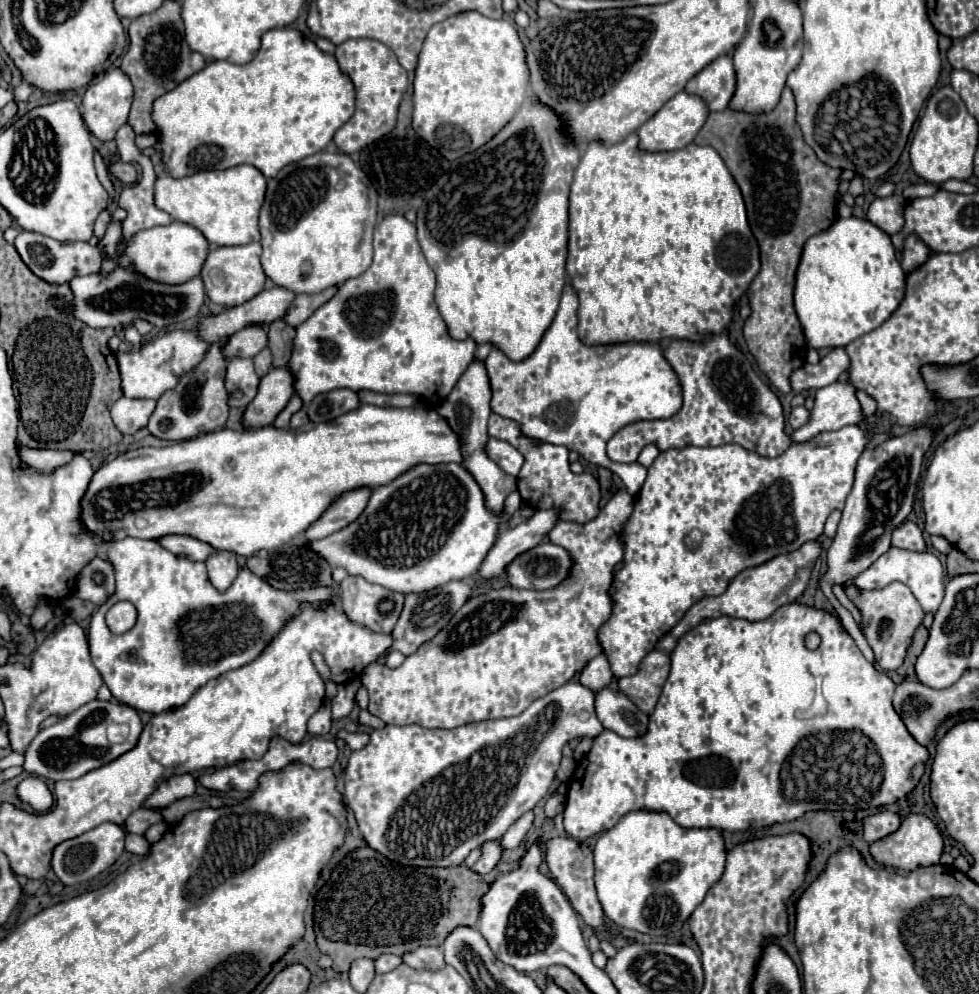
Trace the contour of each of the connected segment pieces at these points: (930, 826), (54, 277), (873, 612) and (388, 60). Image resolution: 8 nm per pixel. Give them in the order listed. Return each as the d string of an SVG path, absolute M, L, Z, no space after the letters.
M909 814L907 818L903 818L901 826L893 834L871 844L871 854L881 864L901 868L901 870L915 870L919 866L931 866L939 862L943 854L943 836L939 828L933 824L933 820L929 820L927 816Z
M23 230L17 236L15 248L21 260L29 266L29 270L49 284L65 284L65 282L71 282L75 276L99 272L101 262L103 262L99 248L91 246L89 242L57 242L35 232L27 232L27 230Z
M891 582L881 590L859 590L857 586L845 586L845 594L861 612L861 632L865 634L871 650L875 652L875 660L885 672L897 670L911 646L911 636L921 626L925 612L921 610L917 598L905 584Z
M345 40L337 46L335 58L345 74L351 76L355 90L357 90L357 104L355 114L347 124L343 124L337 132L333 142L337 148L345 154L353 154L369 146L371 142L383 138L395 128L397 122L397 110L399 102L407 90L407 72L397 62L397 56L393 50L389 50L385 44L377 40Z

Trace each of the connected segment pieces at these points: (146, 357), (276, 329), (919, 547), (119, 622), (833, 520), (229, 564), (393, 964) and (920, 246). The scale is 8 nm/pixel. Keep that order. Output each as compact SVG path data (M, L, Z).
M173 330L165 336L151 340L139 352L117 352L121 388L127 398L153 398L157 400L163 392L175 388L181 374L195 368L205 356L209 344L199 338L197 330Z
M275 320L269 326L269 348L273 352L273 366L283 368L291 358L291 342L295 338L295 328L285 320Z
M905 520L899 528L895 528L891 536L891 546L918 552L927 550L923 530L911 520Z
M117 602L107 612L107 626L115 634L125 634L127 630L131 630L135 626L135 620L137 620L137 612L131 602Z
M839 510L831 512L831 516L829 516L827 522L825 522L825 536L829 536L829 538L835 536L837 526L839 526L839 520L841 520L841 512L839 512Z
M213 552L211 556L207 556L205 560L207 570L209 570L209 580L213 582L213 586L217 590L227 590L231 586L231 582L235 580L239 566L235 560L233 552Z
M383 954L375 960L375 968L377 968L377 974L385 974L385 972L391 972L395 970L399 964L403 962L401 956L393 956L393 954Z
M909 234L905 238L903 250L901 250L901 268L905 274L915 270L919 264L923 264L929 256L929 248L917 234Z

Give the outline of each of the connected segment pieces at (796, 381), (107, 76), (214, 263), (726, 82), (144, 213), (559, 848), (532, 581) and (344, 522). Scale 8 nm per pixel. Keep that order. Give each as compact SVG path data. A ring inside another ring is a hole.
M833 348L817 364L805 364L791 374L793 392L805 392L811 388L823 388L837 380L841 372L849 368L849 356L843 348Z
M111 68L103 74L103 78L91 86L87 86L85 94L83 94L83 120L87 124L87 128L99 138L99 140L113 140L117 130L127 122L129 116L129 108L131 108L131 100L133 100L133 86L129 76L121 70L121 68Z
M251 242L245 246L213 248L201 270L201 278L205 282L209 300L215 304L221 304L225 308L233 308L233 306L239 306L247 300L251 300L253 296L257 296L265 288L265 280L267 280L263 268L261 268L259 256L261 256L259 242Z
M719 56L687 82L689 94L701 96L711 110L723 110L735 92L735 70L729 56Z
M139 180L127 188L123 188L123 192L119 194L119 208L123 208L127 212L127 218L123 220L121 228L123 228L123 240L117 248L115 258L119 258L127 246L127 242L131 240L131 236L135 236L137 232L145 230L145 228L153 228L153 226L167 226L173 222L173 218L159 210L153 204L153 184L155 180Z
M551 838L551 840L543 842L543 854L545 854L545 864L547 864L549 872L553 874L557 884L567 894L573 908L583 916L585 924L589 924L597 932L607 932L605 914L603 914L603 908L601 908L601 904L597 900L597 892L595 892L593 852L589 850L589 846L585 846L583 842L571 840L571 838Z
M543 542L519 554L505 568L505 574L509 586L513 588L547 590L555 588L563 578L567 578L571 564L573 562L567 550L551 542Z
M369 488L345 492L343 496L339 496L331 504L331 508L315 524L311 524L311 528L305 532L305 538L307 540L321 540L333 532L343 530L353 520L357 520L357 516L365 510L369 496L371 496Z

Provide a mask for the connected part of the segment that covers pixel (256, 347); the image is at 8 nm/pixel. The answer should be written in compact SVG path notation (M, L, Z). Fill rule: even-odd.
M247 326L235 332L229 344L223 348L225 358L253 358L267 346L267 328L265 326Z

